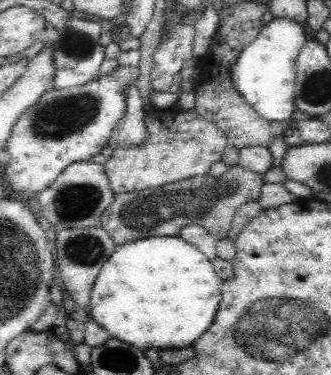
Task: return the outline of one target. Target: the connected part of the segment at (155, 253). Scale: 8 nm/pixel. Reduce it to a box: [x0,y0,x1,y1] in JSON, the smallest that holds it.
[87,236,222,350]

